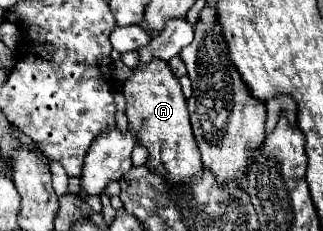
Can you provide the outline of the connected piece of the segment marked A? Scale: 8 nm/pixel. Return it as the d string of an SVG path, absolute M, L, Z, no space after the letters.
M154 57L144 67L132 69L132 75L122 85L122 93L126 97L126 115L130 121L128 127L138 133L140 143L150 153L146 165L150 165L150 169L156 173L162 173L174 185L188 183L192 175L202 173L200 149L194 141L186 113L186 97L168 61Z

